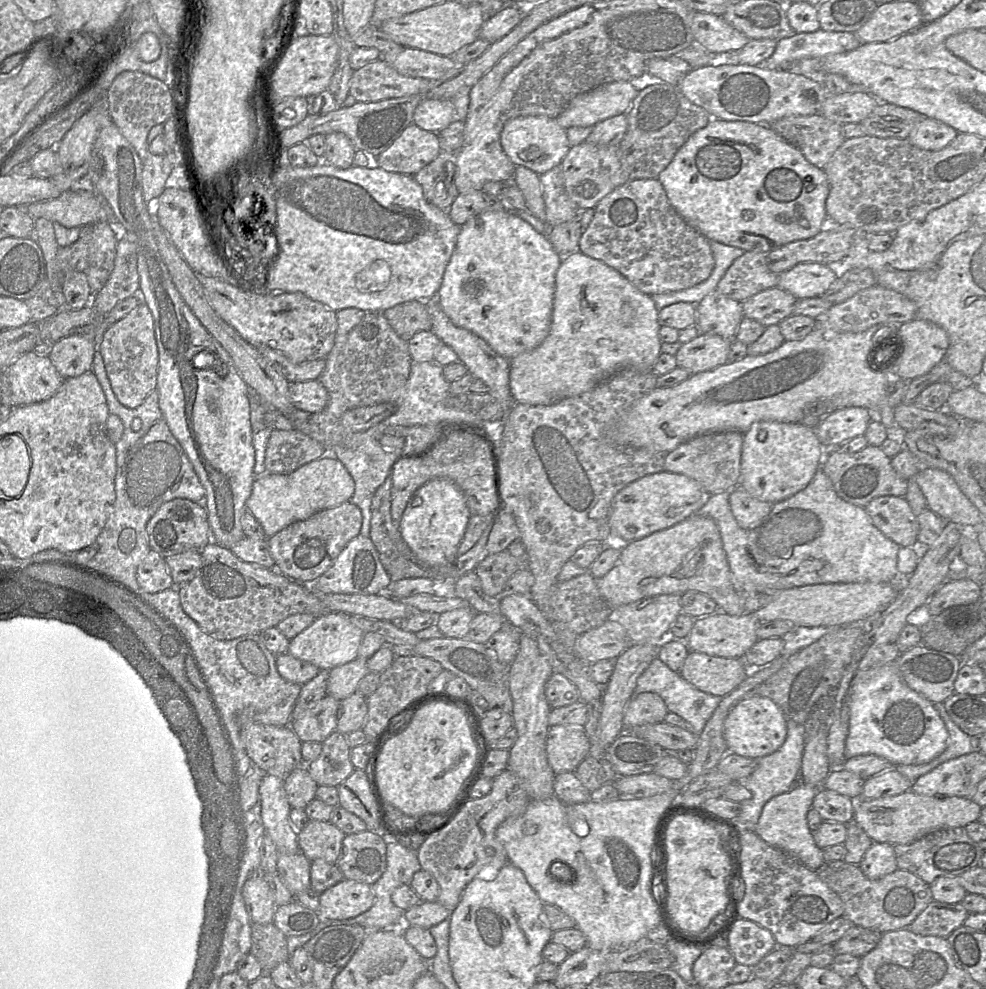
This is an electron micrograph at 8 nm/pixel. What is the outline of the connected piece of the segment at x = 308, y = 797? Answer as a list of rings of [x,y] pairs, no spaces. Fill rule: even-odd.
[[[306,764],[294,769],[284,778],[284,787],[292,808],[305,809],[316,798],[318,784],[311,777]]]

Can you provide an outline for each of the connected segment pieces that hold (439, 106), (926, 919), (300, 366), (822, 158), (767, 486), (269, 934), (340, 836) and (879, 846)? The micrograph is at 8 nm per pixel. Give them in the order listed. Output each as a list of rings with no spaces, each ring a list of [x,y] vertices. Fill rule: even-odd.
[[[425,99],[415,109],[413,123],[423,130],[440,133],[455,120],[453,99]]]
[[[933,900],[907,928],[915,934],[947,938],[963,925],[969,914],[961,903]]]
[[[256,347],[261,355],[282,374],[288,382],[304,382],[319,379],[326,367],[326,359],[294,363],[285,355],[269,347]]]
[[[815,114],[812,116],[794,116],[787,117],[777,120],[771,124],[760,124],[769,125],[769,127],[786,140],[789,144],[796,147],[804,155],[807,161],[819,169],[824,169],[836,150],[843,144],[845,137],[842,132],[842,125],[832,120],[825,118],[820,114]]]
[[[758,421],[743,434],[738,486],[762,501],[776,503],[804,489],[825,456],[814,428],[801,423]]]
[[[272,922],[252,923],[249,953],[257,959],[263,973],[269,973],[281,962],[288,961],[287,937]]]
[[[310,819],[308,824],[298,831],[298,847],[309,861],[322,860],[327,863],[336,863],[346,834],[331,821]]]
[[[873,842],[859,866],[864,875],[872,880],[880,879],[894,872],[898,869],[894,845]]]

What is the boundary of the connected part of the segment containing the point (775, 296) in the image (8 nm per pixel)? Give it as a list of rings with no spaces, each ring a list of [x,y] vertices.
[[[780,287],[769,288],[742,302],[743,317],[756,320],[765,327],[779,324],[782,320],[792,315],[796,301],[797,298]]]

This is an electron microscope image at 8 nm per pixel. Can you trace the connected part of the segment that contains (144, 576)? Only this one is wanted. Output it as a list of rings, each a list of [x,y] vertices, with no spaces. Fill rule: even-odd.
[[[150,550],[136,571],[138,585],[148,593],[157,593],[171,587],[173,581],[165,559]]]

